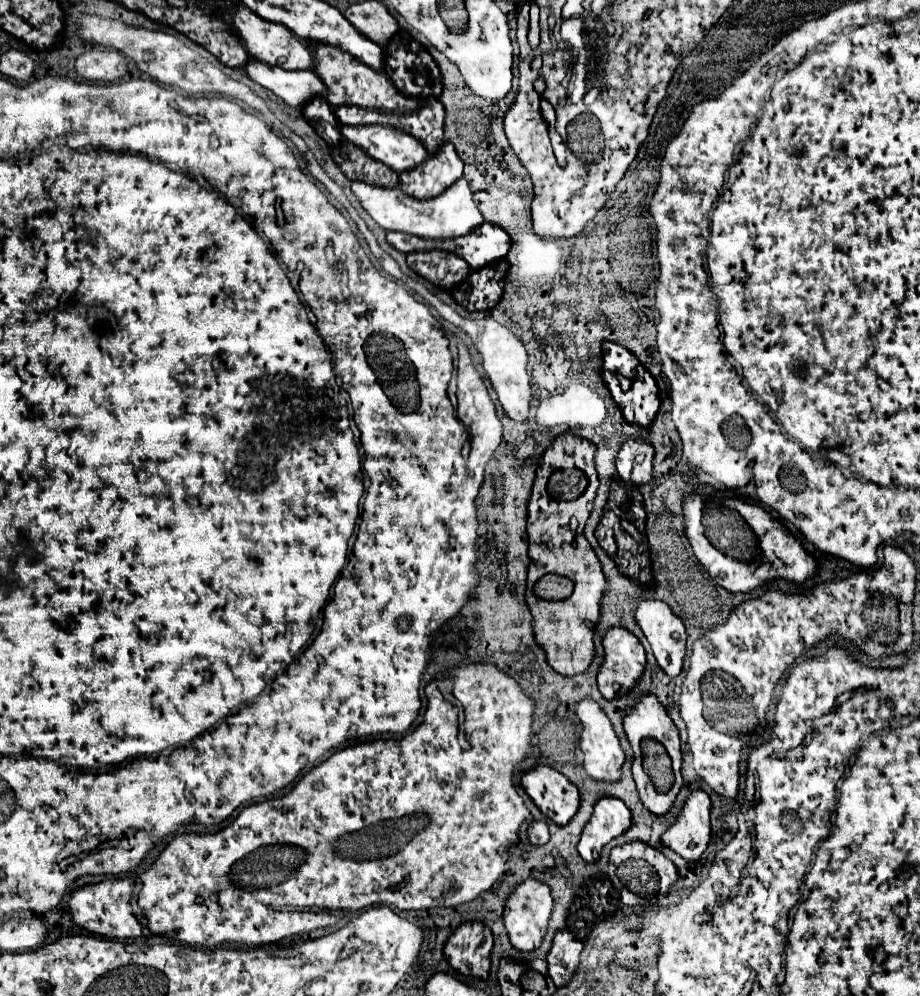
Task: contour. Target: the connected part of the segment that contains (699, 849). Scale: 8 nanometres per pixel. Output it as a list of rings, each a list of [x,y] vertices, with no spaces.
[[[694,790],[688,796],[676,824],[662,836],[662,842],[686,860],[700,860],[712,834],[710,806],[710,796],[704,790]]]

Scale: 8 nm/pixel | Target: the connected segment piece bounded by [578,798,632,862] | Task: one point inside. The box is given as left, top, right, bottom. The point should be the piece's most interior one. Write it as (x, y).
(611, 818)

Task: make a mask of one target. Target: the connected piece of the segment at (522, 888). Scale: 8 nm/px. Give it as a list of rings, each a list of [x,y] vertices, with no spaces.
[[[528,878],[522,884],[518,884],[516,890],[510,894],[510,898],[506,900],[506,908],[504,908],[504,926],[510,936],[510,944],[520,952],[532,952],[540,948],[548,930],[552,910],[554,910],[554,900],[546,884],[534,878]]]

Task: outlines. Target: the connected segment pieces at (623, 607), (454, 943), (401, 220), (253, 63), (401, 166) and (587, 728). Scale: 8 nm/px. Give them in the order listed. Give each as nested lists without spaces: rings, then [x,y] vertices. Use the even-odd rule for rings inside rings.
[[[596,552],[598,560],[602,562],[604,576],[608,580],[608,590],[606,590],[606,600],[602,604],[602,618],[612,618],[612,626],[620,626],[630,630],[646,648],[646,656],[650,656],[646,636],[642,634],[640,626],[634,620],[634,608],[638,600],[648,600],[646,598],[646,588],[634,588],[618,568],[614,568],[614,560],[606,556],[606,552]]]
[[[464,922],[444,946],[444,954],[458,974],[482,980],[490,974],[490,952],[492,932],[482,922]]]
[[[460,178],[440,196],[430,200],[416,200],[412,196],[406,196],[400,188],[378,188],[374,184],[366,184],[360,180],[352,182],[352,192],[358,196],[360,204],[374,218],[374,222],[382,226],[386,232],[404,232],[420,238],[446,240],[446,238],[466,236],[468,232],[472,232],[484,222],[464,178]]]
[[[250,60],[246,68],[242,68],[254,82],[272,90],[290,106],[306,106],[310,100],[318,96],[326,96],[326,84],[320,80],[316,72],[290,72],[284,68],[270,68],[270,64],[262,64],[258,60]]]
[[[342,126],[342,136],[398,174],[428,158],[428,150],[414,136],[390,126]]]
[[[586,698],[576,706],[576,714],[582,720],[582,738],[580,738],[580,748],[584,752],[584,770],[590,778],[594,778],[596,782],[604,782],[604,784],[616,784],[622,778],[622,764],[624,764],[624,752],[620,748],[618,736],[608,720],[608,716],[602,712],[602,708]]]

